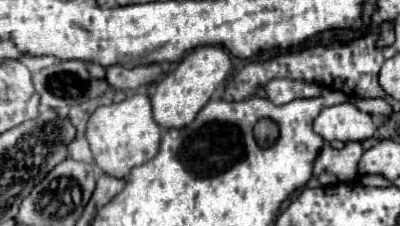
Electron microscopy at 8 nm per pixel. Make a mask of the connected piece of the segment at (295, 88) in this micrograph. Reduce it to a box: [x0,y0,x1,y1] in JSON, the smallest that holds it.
[264,79,320,103]

